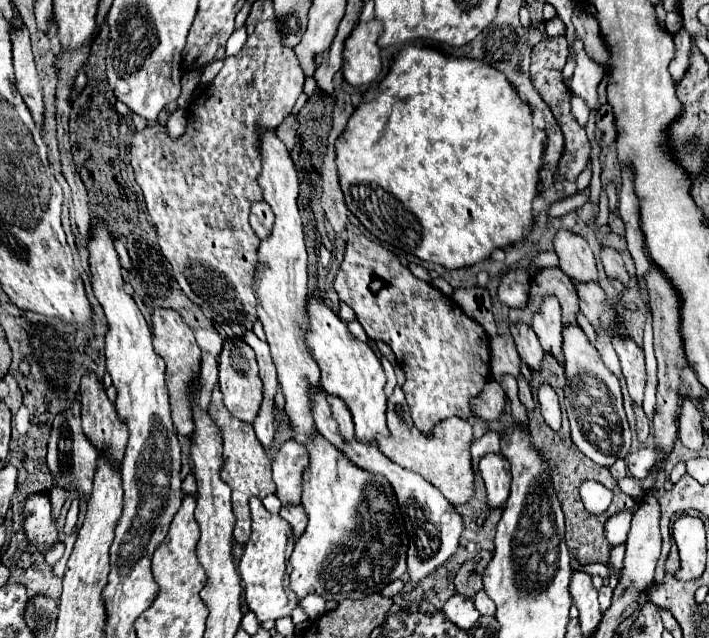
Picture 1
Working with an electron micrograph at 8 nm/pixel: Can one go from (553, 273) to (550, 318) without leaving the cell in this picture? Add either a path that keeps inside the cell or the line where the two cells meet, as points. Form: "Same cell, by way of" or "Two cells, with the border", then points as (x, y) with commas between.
Two cells, with the border (530, 324), (534, 314), (541, 308), (543, 301), (548, 296), (555, 296), (556, 300), (559, 300), (560, 303), (564, 326)

